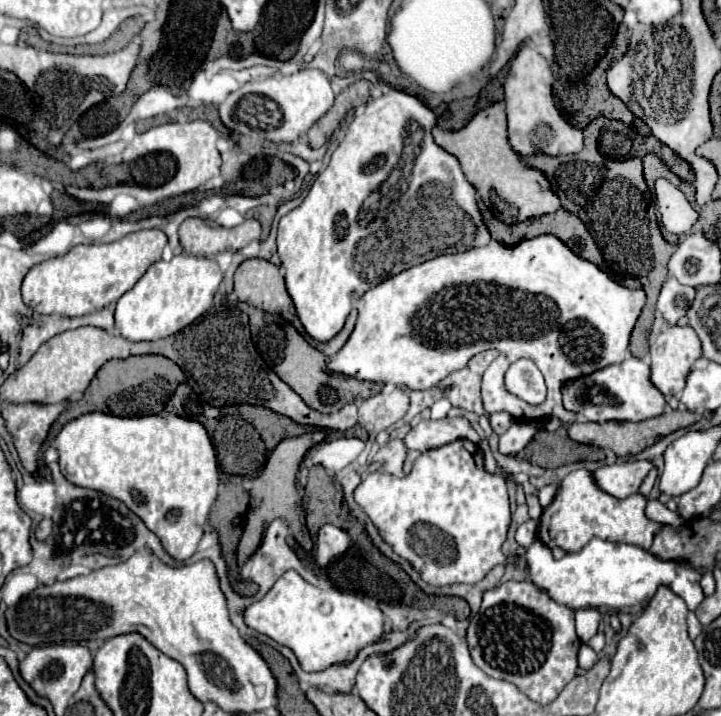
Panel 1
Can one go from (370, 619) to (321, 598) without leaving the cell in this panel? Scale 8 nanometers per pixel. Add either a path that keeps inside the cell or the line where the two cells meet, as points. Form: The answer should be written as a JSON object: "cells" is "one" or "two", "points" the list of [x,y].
{"cells":"one","points":[[337,603]]}

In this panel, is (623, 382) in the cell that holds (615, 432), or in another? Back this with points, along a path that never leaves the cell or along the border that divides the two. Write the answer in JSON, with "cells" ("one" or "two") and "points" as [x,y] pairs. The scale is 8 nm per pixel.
{"cells":"two","points":[[581,418],[596,423],[605,423],[606,421],[638,422],[644,421],[644,419],[659,417],[660,415],[663,415],[669,408]]}

